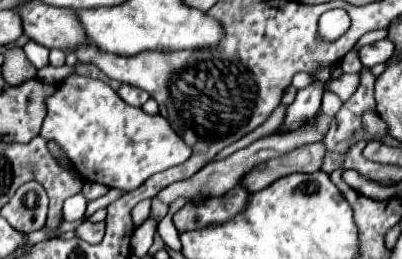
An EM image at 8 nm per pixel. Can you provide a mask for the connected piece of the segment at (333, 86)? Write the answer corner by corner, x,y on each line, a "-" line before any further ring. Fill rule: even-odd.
342,73
340,77
330,77
324,85
324,89
336,93
340,101
348,101
350,95
356,91
356,87
358,87
358,75
346,75
346,73

